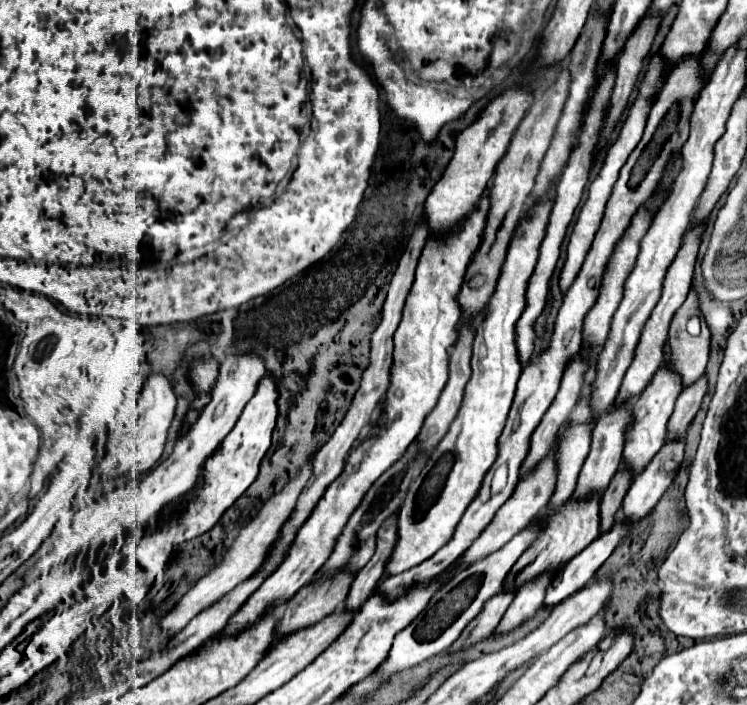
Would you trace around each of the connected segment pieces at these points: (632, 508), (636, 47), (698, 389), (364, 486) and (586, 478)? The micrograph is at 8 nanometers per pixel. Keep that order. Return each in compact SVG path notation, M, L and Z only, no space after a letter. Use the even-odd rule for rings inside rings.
M666 440L662 450L658 450L658 456L650 460L650 466L646 466L646 470L642 470L638 478L632 478L632 484L622 502L622 514L632 524L636 524L656 506L664 490L674 480L682 458L684 444Z
M650 10L646 12L646 18L642 18L642 22L638 22L638 30L634 30L634 34L630 34L630 42L626 42L626 50L622 50L620 58L618 58L618 78L616 78L616 88L612 92L612 100L610 100L610 110L604 122L604 130L602 130L602 138L600 138L600 146L602 148L612 132L612 128L616 126L632 90L634 84L638 82L638 74L642 70L642 62L646 58L646 54L650 52L650 46L654 42L656 30L658 30L658 22L654 22L654 18L650 18Z
M706 374L702 378L698 378L698 382L694 382L694 386L686 386L686 390L682 390L682 394L676 400L670 422L668 422L668 436L672 440L684 440L686 428L692 422L692 418L696 416L696 412L700 410L706 390L708 390Z
M484 192L478 208L466 218L458 232L450 234L448 238L430 238L426 242L416 268L416 280L406 298L402 322L394 334L394 364L390 370L390 388L386 392L378 422L374 422L374 426L370 426L370 430L354 446L354 450L350 450L342 474L326 488L312 516L306 520L306 526L300 528L298 538L292 542L284 562L246 600L240 612L232 616L232 620L220 634L238 634L246 630L262 616L268 606L282 604L314 578L320 566L324 566L324 562L334 552L338 534L344 530L350 514L358 508L374 480L378 480L382 472L386 472L398 458L402 458L410 442L420 432L426 414L430 414L430 410L436 406L438 396L448 380L448 350L456 342L456 324L460 320L456 294L460 292L466 266L470 264L470 258L480 244L478 238L482 236L486 212L488 192ZM244 620L250 622L244 624Z
M622 406L622 410L610 410L606 412L594 426L592 430L592 444L590 444L590 454L586 456L586 462L580 470L580 478L574 490L574 498L586 496L586 494L602 494L620 468L622 462L622 438L626 438L626 422L630 422L630 408L632 406Z

